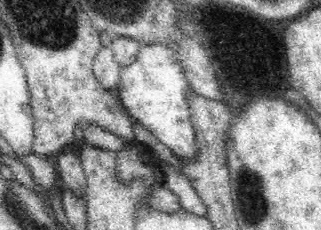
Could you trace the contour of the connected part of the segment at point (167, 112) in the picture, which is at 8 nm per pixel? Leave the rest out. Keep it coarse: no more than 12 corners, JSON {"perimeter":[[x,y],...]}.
{"perimeter":[[141,44],[115,90],[133,122],[199,162],[179,44]]}

